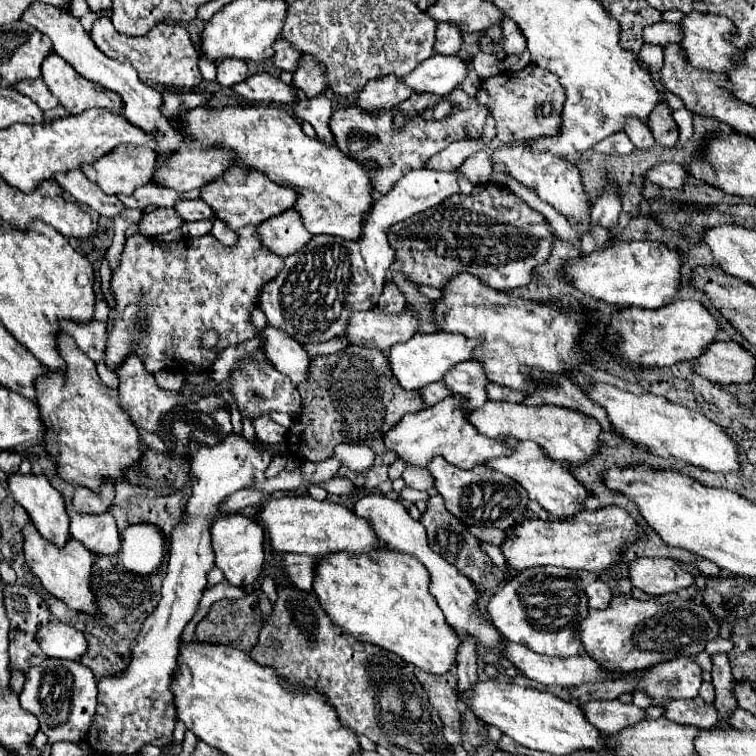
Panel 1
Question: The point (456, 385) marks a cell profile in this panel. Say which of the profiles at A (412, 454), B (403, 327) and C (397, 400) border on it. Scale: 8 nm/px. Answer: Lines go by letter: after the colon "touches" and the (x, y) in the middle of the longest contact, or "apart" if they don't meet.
A: touches (462, 400)
B: apart
C: apart

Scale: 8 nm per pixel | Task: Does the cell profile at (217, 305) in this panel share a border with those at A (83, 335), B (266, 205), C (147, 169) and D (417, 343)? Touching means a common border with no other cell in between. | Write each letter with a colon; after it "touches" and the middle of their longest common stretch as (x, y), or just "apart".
A: touches (107, 340)
B: touches (246, 226)
C: apart
D: apart

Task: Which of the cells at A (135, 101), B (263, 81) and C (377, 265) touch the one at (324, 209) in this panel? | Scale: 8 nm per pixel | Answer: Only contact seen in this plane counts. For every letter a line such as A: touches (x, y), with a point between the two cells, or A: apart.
A: touches (181, 132)
B: touches (270, 103)
C: touches (342, 236)

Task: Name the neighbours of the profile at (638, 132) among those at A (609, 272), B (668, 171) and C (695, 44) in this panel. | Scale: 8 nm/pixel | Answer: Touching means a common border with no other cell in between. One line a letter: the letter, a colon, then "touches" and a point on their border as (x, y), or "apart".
A: apart
B: apart
C: apart

